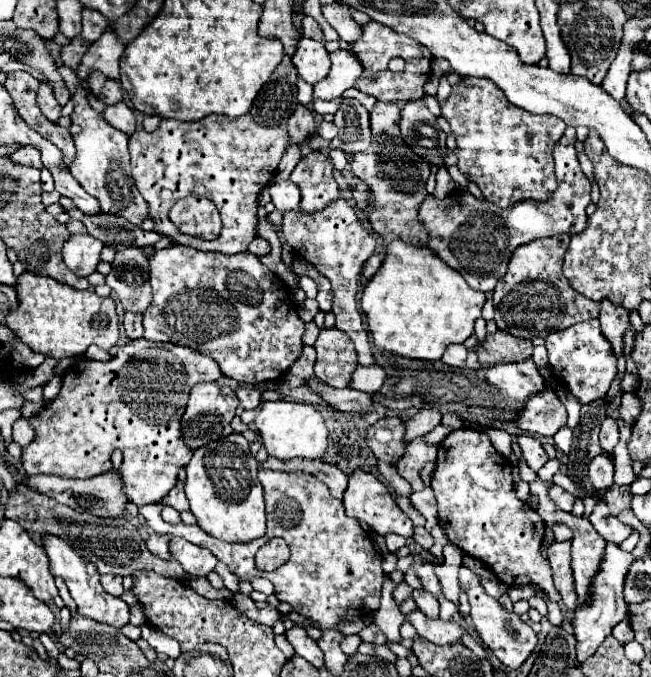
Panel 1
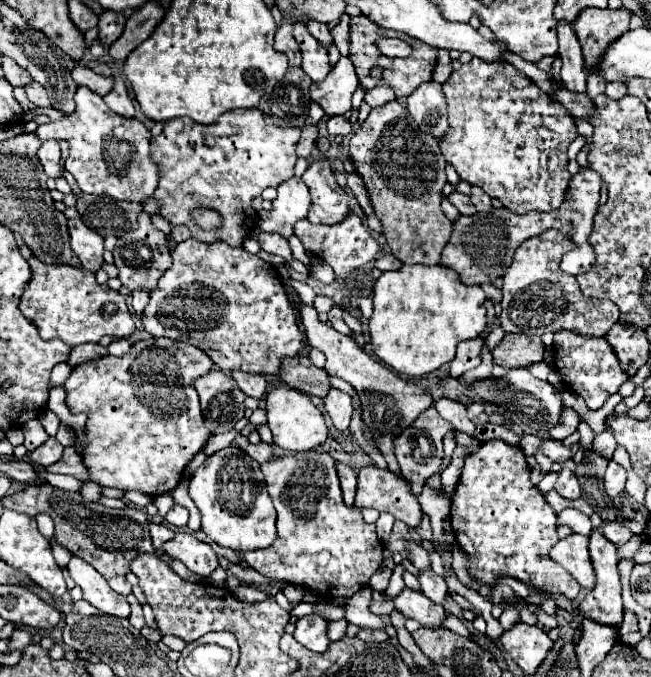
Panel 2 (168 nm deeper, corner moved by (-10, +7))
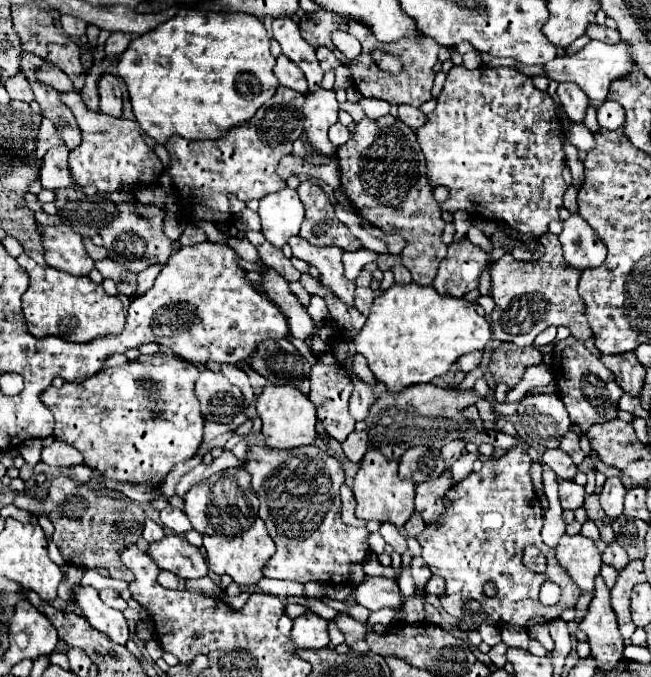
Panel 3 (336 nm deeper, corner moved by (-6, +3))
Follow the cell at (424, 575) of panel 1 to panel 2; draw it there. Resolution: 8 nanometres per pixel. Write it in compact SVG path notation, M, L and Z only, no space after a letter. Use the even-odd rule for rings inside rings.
M415 540L407 542L407 554L411 564L421 572L421 570L429 570L431 568L431 560L429 560L429 552L425 548L421 548L421 544L417 544Z

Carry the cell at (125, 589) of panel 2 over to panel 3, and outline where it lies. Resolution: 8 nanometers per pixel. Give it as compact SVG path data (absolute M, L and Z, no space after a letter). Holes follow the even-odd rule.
M103 588L103 590L99 590L99 598L107 604L107 606L111 606L111 608L115 608L115 610L125 610L127 608L127 602L115 592L115 590L111 590L111 588Z

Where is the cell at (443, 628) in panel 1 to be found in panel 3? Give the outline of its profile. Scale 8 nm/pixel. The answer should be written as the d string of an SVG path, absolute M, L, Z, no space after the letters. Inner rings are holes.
M365 578L359 586L355 586L355 602L365 606L367 610L393 608L399 610L405 602L397 582L393 578Z

